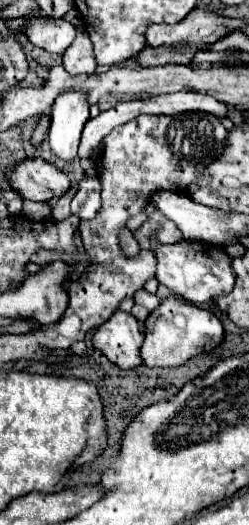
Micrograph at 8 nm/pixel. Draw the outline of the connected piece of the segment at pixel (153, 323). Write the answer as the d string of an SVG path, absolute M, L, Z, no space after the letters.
M167 297L153 309L145 321L145 341L141 345L141 357L151 367L177 367L195 357L195 353L211 351L223 341L223 325L209 311L195 307L183 299Z

